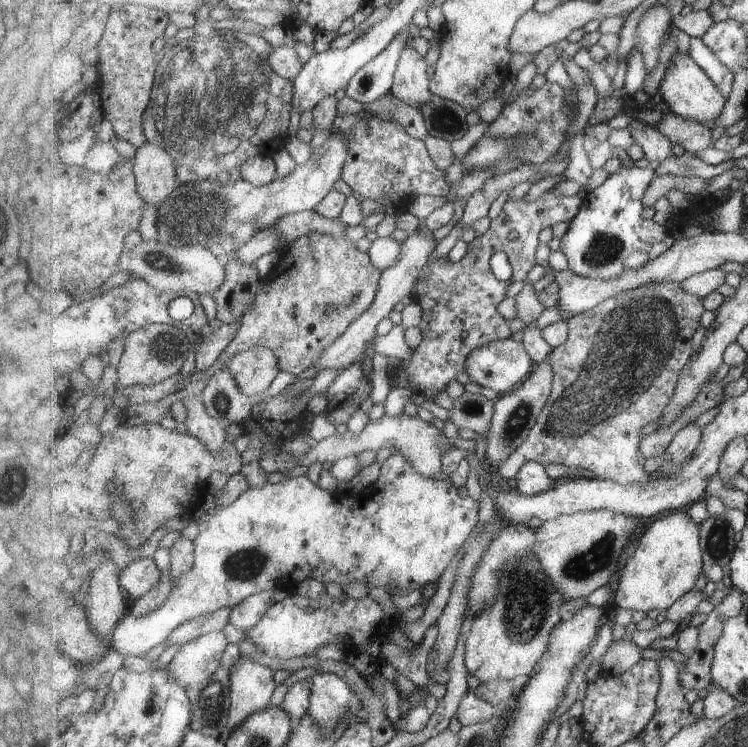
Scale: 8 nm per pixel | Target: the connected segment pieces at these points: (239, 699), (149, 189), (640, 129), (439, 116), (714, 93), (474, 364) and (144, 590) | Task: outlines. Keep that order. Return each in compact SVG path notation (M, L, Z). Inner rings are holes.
M243 656L232 666L229 731L239 728L249 720L249 716L271 706L271 698L277 688L273 674L275 672L271 668Z
M150 141L137 148L133 160L137 192L156 211L180 186L175 160Z
M632 119L627 129L631 132L636 144L645 152L651 165L667 161L673 156L671 140L655 127L648 126L639 120Z
M434 95L431 102L419 108L425 116L429 134L433 137L451 143L454 140L461 140L469 130L469 112L453 100L445 100L441 96Z
M677 52L666 71L666 76L660 85L659 97L668 106L670 112L697 121L709 128L716 126L715 120L723 114L728 102L715 82L691 58L690 54L681 54L681 52Z
M513 338L493 342L489 346L474 351L466 364L466 374L470 381L480 387L488 387L495 391L498 397L514 392L533 373L534 361L527 353L522 342Z
M152 557L135 559L120 573L120 586L127 599L138 600L159 584L161 574Z

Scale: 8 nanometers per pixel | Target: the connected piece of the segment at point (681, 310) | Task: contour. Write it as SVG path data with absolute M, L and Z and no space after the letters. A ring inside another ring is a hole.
M651 282L651 284L645 284L645 286L639 286L635 290L627 290L619 296L613 296L605 302L601 302L599 306L591 308L582 314L575 315L568 322L569 324L569 336L568 340L557 346L557 348L552 348L551 352L551 364L554 372L553 378L553 391L549 398L548 404L545 406L544 411L541 412L537 424L531 434L529 434L529 439L525 440L525 444L521 444L501 466L491 466L489 468L490 478L492 481L496 482L498 479L516 479L517 474L521 471L521 468L525 467L530 461L539 462L545 466L548 464L554 465L564 465L565 468L570 469L586 469L597 476L597 479L607 479L618 484L629 485L633 482L647 482L649 480L649 474L645 472L643 468L644 464L639 462L640 445L643 440L644 435L643 428L649 424L649 422L657 422L663 416L666 408L669 406L669 402L676 395L676 389L680 383L681 372L688 367L689 360L692 359L693 344L693 334L699 330L701 327L701 316L703 316L705 308L703 308L703 298L696 296L695 294L689 294L681 282Z

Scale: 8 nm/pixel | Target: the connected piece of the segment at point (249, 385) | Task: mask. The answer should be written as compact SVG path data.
M267 346L235 354L226 368L233 372L243 394L253 398L263 395L281 372L275 352Z

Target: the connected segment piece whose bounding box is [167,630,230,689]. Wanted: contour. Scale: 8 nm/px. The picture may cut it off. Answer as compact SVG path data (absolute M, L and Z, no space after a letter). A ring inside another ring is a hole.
M221 630L183 645L167 665L169 678L187 689L203 684L218 670L227 644L230 643Z

